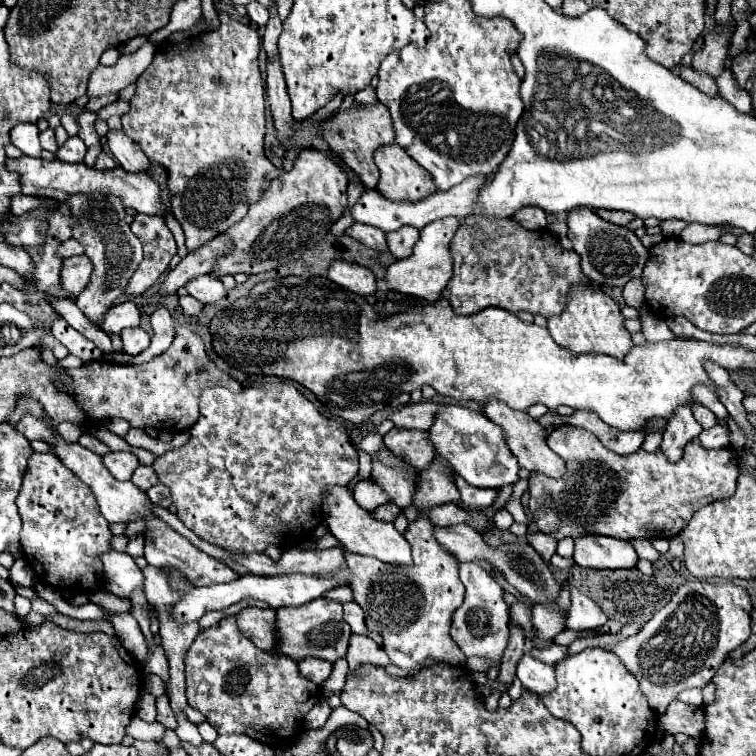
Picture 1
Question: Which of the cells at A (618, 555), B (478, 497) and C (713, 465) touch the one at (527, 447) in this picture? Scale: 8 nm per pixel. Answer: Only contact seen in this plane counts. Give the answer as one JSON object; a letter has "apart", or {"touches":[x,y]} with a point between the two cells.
{"A":"apart","B":"apart","C":{"touches":[559,457]}}

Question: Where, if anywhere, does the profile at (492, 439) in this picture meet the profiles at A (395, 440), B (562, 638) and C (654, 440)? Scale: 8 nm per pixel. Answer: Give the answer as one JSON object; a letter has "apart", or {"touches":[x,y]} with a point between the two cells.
{"A":{"touches":[431,443]},"B":"apart","C":"apart"}

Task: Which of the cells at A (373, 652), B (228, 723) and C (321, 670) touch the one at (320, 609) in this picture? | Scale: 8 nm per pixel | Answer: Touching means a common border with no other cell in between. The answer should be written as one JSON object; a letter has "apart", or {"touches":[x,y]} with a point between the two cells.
{"A":{"touches":[348,644]},"B":{"touches":[287,656]},"C":{"touches":[317,657]}}

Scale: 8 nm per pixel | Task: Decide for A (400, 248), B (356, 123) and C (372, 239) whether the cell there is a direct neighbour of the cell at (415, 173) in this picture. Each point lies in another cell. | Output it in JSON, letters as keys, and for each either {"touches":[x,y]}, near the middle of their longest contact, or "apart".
{"A":"apart","B":{"touches":[375,162]},"C":"apart"}

